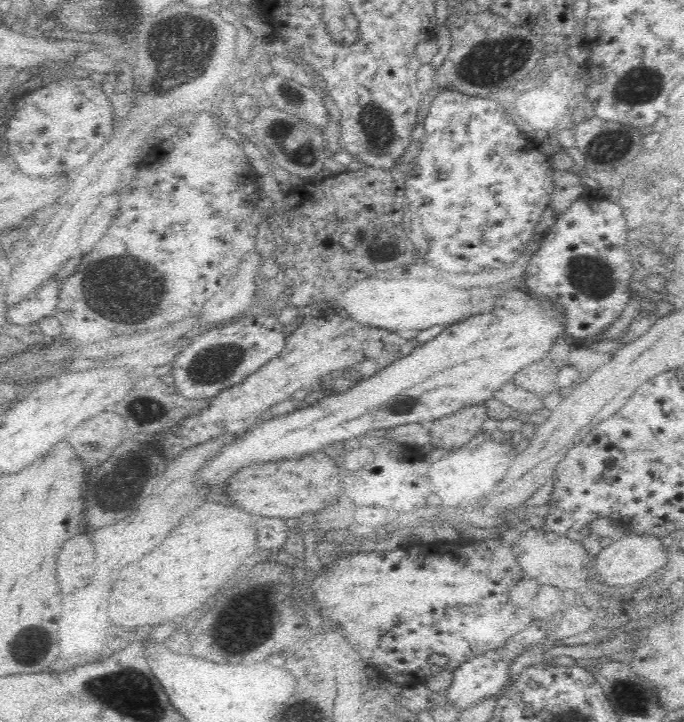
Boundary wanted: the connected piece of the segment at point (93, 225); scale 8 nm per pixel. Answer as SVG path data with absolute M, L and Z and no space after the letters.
M110 194L102 200L102 204L86 220L86 224L82 228L77 253L88 252L98 244L98 240L102 238L102 234L106 234L110 222L114 220L114 214L118 212L118 202L120 202L120 194Z

